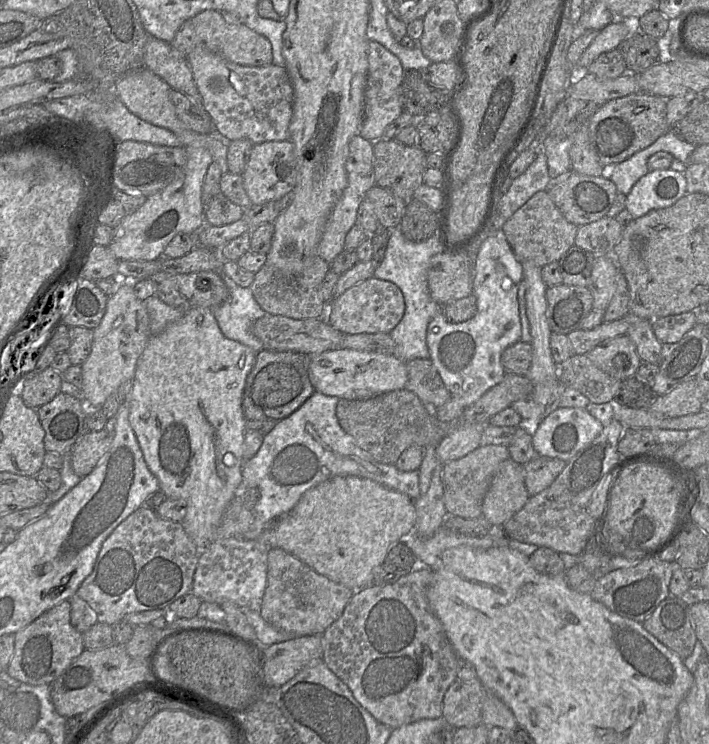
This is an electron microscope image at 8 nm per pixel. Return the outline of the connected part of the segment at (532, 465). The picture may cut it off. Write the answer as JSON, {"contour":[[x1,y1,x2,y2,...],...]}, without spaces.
{"contour":[[536,455,529,463,522,465,529,496,534,496,549,487,563,471,566,462,558,458]]}

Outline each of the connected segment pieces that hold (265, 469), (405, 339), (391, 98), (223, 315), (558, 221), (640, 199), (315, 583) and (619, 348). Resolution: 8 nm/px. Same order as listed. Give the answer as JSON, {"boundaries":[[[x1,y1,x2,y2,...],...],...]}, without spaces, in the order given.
{"boundaries":[[[315,391,296,411,277,422,263,437,261,447,242,466,241,487,256,487,260,498,254,507,254,525,243,534,256,540,272,522,292,510,309,489,335,476,358,476,371,479,401,492,415,501,419,496,418,470,400,471,395,464,374,460,338,423,335,409,338,397]],[[400,228,390,230,389,241,384,257,378,263,374,278,393,282,402,292,405,301,405,311,401,321,390,332,395,342,393,355,403,362,412,359,429,359,429,350,426,343,427,328,433,317,440,311,440,305,432,300,428,287,428,268,430,259,443,252,443,246,434,234,422,242,413,242,406,239]],[[370,41,368,45,368,72,364,91,363,121,359,135,373,143,380,141,386,127,404,111,400,102,400,87,404,69,400,60,382,44]],[[218,272,229,290,229,298,212,310,221,332,225,337,259,352,264,346,253,335,251,326,266,312,256,301,250,287,241,287,226,274]],[[547,190,536,192,502,226,501,229,520,262,533,262,539,267,558,262,574,246,578,226,565,219]],[[671,168,650,170,642,176,626,196,626,208,634,218,651,210,666,208,687,194,683,173]],[[269,548,267,585,260,604,262,618,295,637,320,634,335,622,353,595,349,588,317,573,282,548]],[[627,335,603,341,587,356,600,370,621,381,636,376,642,364,635,344]]]}

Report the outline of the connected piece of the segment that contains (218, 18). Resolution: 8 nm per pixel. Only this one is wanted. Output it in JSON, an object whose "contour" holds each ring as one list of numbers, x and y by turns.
{"contour":[[204,10,186,20,170,44,184,56,196,47,203,47,239,65,260,67,273,64,272,45,266,37,238,20,226,20,223,14,216,10]]}

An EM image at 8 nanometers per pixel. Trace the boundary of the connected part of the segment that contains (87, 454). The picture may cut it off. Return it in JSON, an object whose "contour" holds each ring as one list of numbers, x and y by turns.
{"contour":[[106,429,86,431,81,435,71,451,71,467,80,478,88,475,97,465,101,457,109,450,114,432]]}

